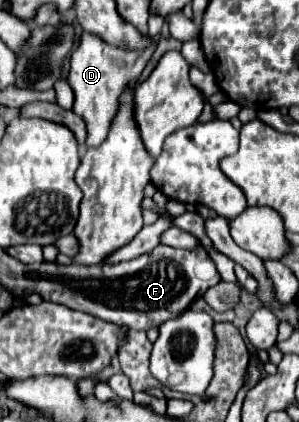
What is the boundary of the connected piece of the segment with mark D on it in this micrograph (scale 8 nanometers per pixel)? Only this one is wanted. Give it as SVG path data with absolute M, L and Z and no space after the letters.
M82 32L78 48L70 56L68 82L76 96L74 112L78 116L82 116L82 120L86 122L86 128L88 128L86 146L100 146L106 140L110 122L112 122L114 114L118 112L120 94L124 92L124 88L130 86L132 80L138 80L138 76L146 64L146 58L142 62L138 62L142 54L144 52L134 52L130 56L130 52L122 52L120 48L106 44L102 38L94 36L90 32Z

